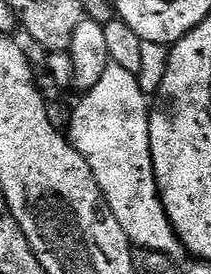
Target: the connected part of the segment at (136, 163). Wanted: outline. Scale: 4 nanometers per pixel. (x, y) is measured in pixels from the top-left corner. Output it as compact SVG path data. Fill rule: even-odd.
M110 62L97 85L81 99L70 112L69 138L77 153L85 157L113 217L117 217L117 225L125 229L125 237L129 237L136 248L182 256L185 248L171 228L153 173L149 145L152 108L149 96L138 85L137 75Z

